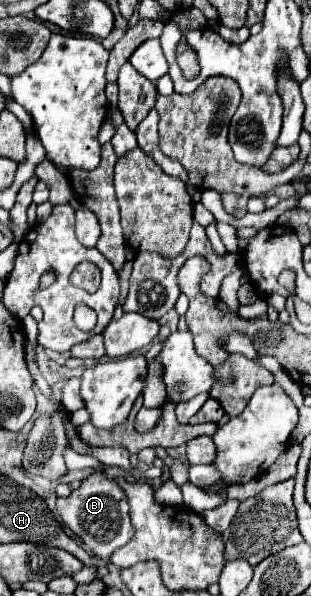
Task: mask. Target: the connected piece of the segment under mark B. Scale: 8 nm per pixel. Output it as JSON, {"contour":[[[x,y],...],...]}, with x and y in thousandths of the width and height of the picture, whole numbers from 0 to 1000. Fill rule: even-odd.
{"contour":[[[305,790],[280,800],[260,817],[235,820],[222,834],[183,834],[183,857],[203,878],[267,908],[280,924],[350,945],[370,921],[408,914],[434,894],[415,867],[415,844],[389,814],[350,804],[331,790]]]}

